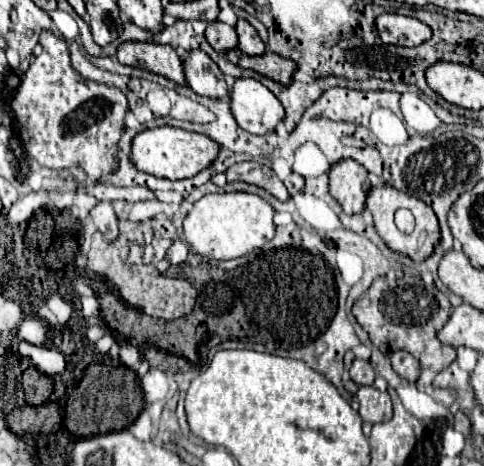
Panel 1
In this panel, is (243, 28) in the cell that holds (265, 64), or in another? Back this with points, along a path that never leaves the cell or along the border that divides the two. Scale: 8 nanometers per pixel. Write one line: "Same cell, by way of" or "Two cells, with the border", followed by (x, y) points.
Two cells, with the border (238, 47), (242, 52), (245, 52), (246, 54), (252, 56), (262, 55), (267, 50)

